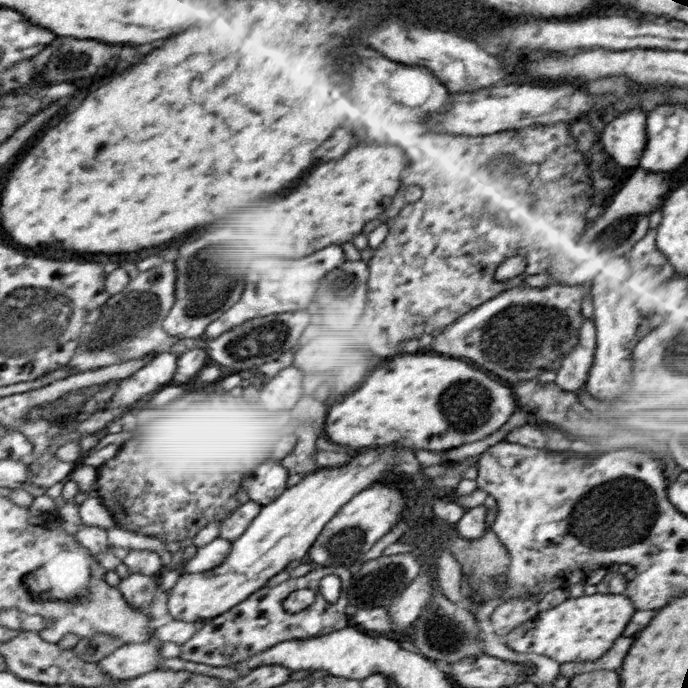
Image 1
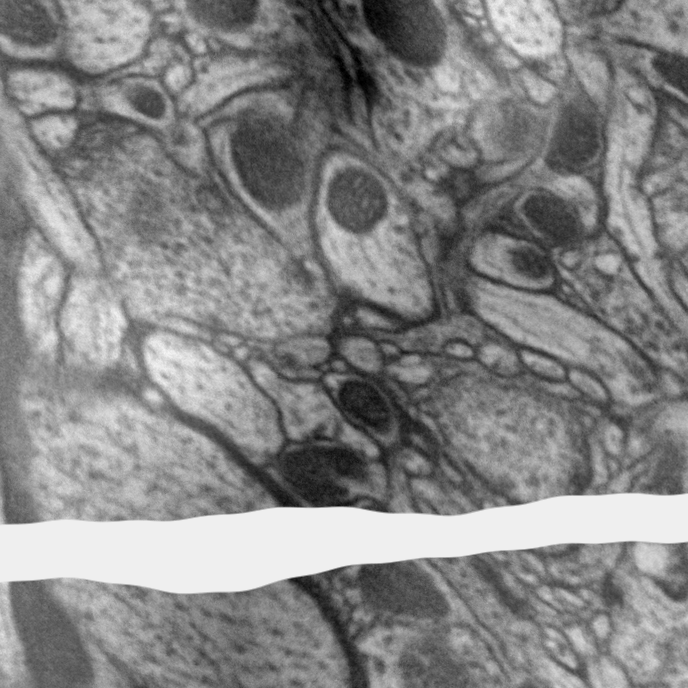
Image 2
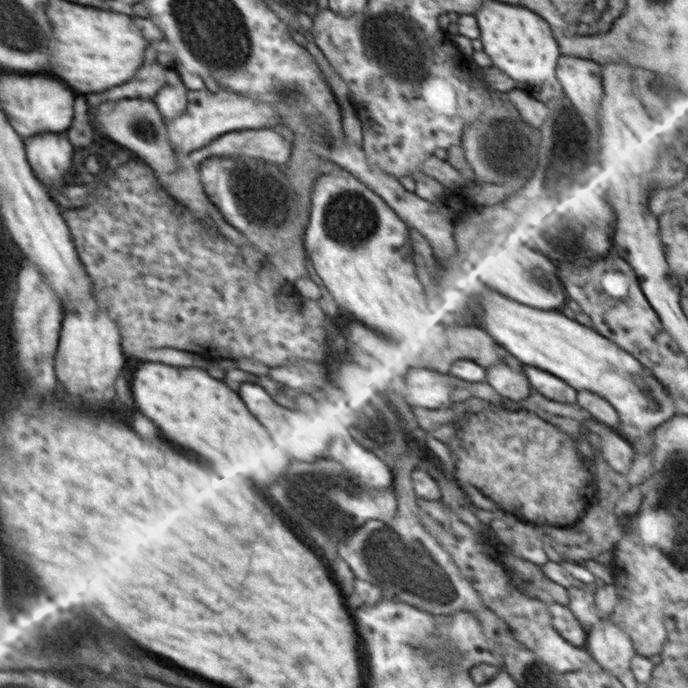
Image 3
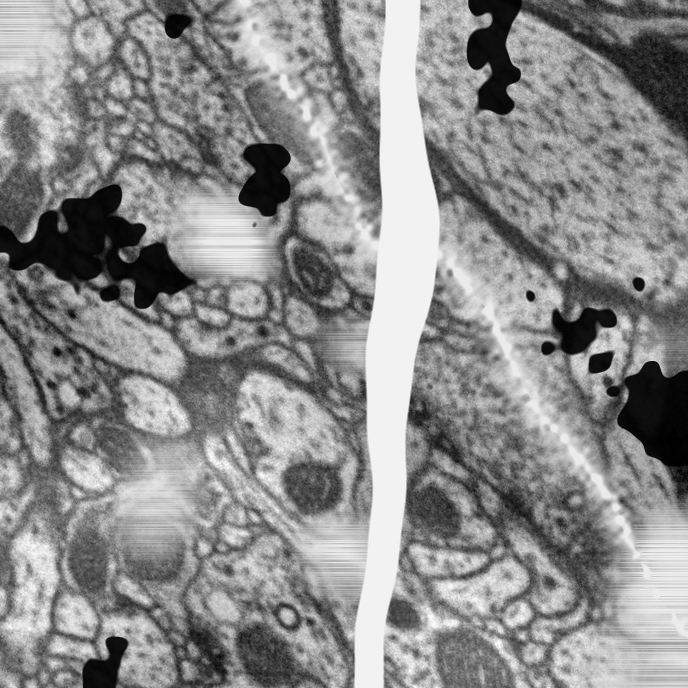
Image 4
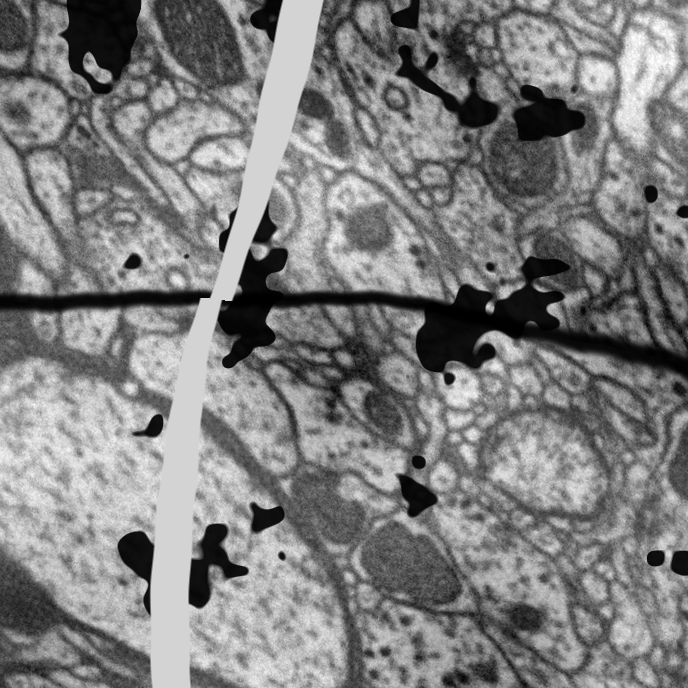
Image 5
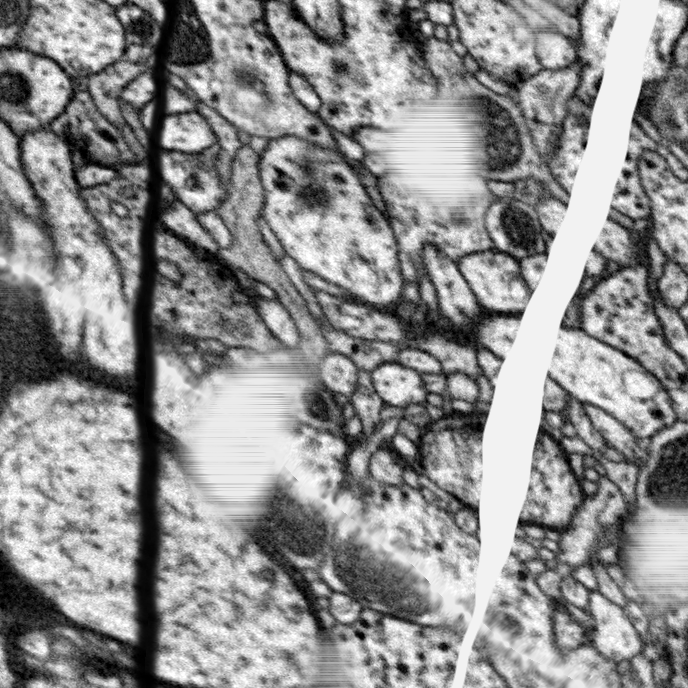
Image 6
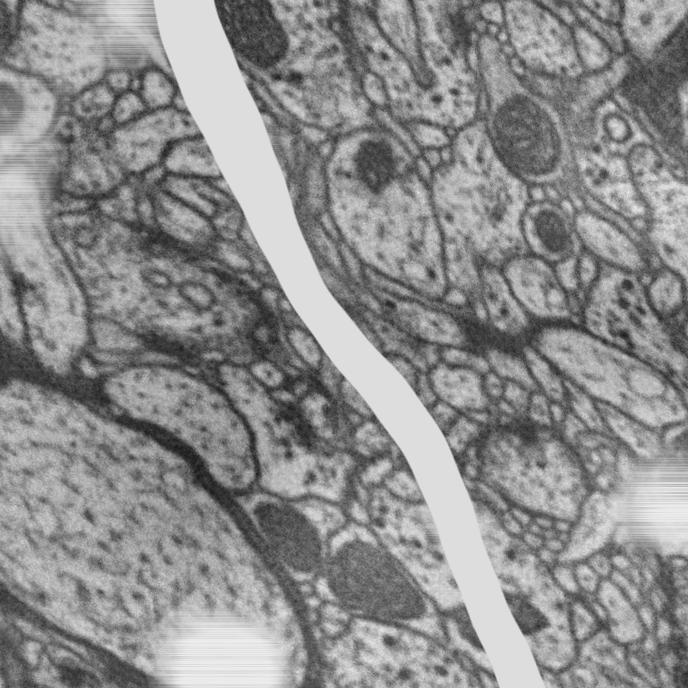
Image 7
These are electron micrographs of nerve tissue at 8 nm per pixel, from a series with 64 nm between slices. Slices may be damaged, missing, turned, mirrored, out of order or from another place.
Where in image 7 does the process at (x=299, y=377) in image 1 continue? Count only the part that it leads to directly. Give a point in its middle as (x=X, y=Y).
(x=463, y=388)

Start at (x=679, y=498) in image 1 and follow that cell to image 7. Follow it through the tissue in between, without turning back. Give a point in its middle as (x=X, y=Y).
(x=394, y=13)

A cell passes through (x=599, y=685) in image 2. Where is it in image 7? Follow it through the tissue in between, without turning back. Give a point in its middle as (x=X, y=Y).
(x=623, y=622)

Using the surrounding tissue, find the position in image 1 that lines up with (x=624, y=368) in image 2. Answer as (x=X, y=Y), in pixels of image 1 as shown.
(x=207, y=596)

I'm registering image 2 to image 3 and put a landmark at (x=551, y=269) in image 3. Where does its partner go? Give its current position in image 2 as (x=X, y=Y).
(x=543, y=254)

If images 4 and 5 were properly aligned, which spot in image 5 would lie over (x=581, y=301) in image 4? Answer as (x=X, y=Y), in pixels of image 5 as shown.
(x=112, y=364)

